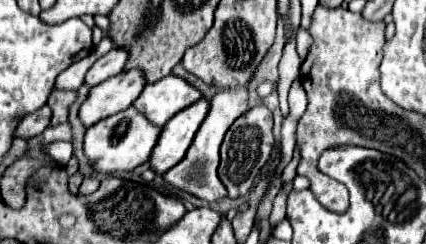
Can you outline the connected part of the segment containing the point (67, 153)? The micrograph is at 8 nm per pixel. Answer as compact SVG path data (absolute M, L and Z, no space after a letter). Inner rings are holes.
M53 142L45 148L45 152L53 156L53 160L57 160L61 166L65 166L71 158L71 142Z

